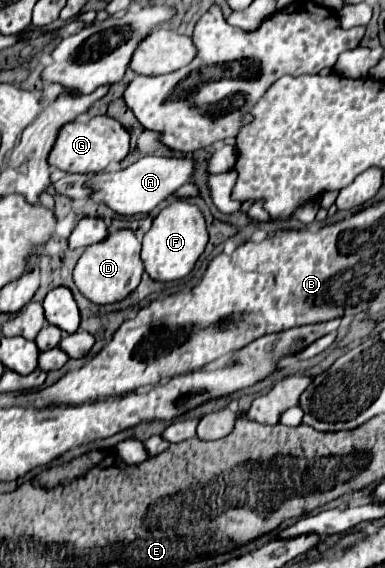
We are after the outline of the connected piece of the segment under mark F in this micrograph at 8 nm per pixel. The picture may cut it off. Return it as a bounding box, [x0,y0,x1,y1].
[140,199,208,283]

